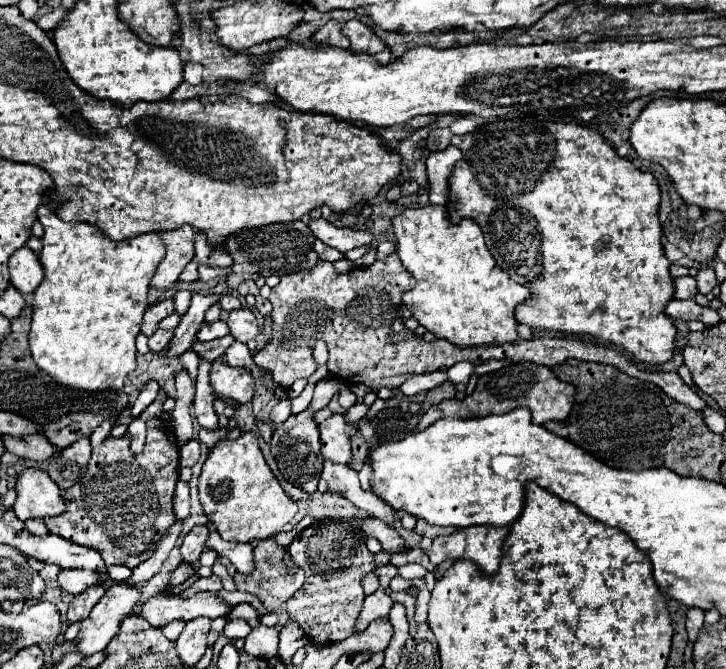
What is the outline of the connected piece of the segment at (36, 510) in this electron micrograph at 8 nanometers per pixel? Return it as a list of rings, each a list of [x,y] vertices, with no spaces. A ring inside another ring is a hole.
[[[27,468],[17,476],[17,500],[13,512],[19,520],[59,516],[65,512],[61,488],[51,480],[45,470]]]

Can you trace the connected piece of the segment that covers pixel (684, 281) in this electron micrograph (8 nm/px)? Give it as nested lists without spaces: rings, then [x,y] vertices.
[[[693,276],[675,278],[675,298],[677,300],[695,300],[697,294],[699,290],[697,290],[697,282]]]

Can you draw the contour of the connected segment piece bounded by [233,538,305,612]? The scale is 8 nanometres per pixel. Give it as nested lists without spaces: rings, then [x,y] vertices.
[[[267,538],[267,540],[259,540],[257,546],[255,546],[255,570],[251,574],[247,574],[247,576],[237,572],[233,580],[235,580],[239,592],[249,592],[249,594],[257,596],[259,602],[269,612],[275,612],[303,586],[305,574],[301,572],[301,568],[297,568],[291,562],[291,556],[289,556],[289,552],[285,548],[279,548],[273,538]]]

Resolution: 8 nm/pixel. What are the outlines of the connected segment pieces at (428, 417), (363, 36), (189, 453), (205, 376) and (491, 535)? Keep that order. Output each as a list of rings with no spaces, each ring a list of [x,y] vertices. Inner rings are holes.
[[[435,404],[435,406],[431,406],[423,416],[421,416],[421,420],[419,420],[419,424],[417,424],[417,430],[425,430],[427,426],[431,426],[435,420],[439,420],[439,418],[443,418],[445,416],[445,412]]]
[[[349,20],[343,26],[343,34],[351,40],[351,50],[353,52],[365,52],[371,54],[379,64],[389,64],[391,60],[391,50],[385,46],[385,42],[363,22],[359,20]]]
[[[189,440],[179,448],[179,464],[181,466],[193,466],[199,460],[199,442]]]
[[[201,360],[199,362],[199,376],[197,376],[197,390],[195,390],[195,400],[193,400],[193,410],[195,410],[195,418],[199,422],[201,428],[205,430],[217,430],[217,414],[213,412],[213,390],[209,388],[209,368],[211,362]]]
[[[459,528],[451,536],[437,536],[427,554],[433,564],[441,564],[443,560],[471,560],[485,576],[493,576],[499,570],[501,546],[507,534],[509,528]]]

